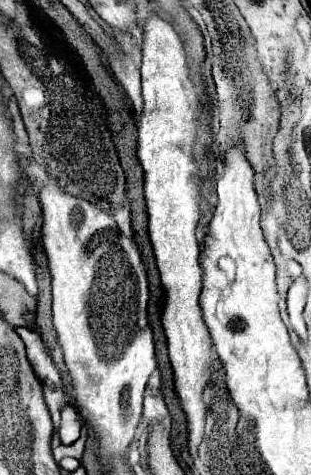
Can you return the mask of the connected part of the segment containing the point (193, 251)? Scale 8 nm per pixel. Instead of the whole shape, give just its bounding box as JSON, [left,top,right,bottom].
[139,16,213,456]

